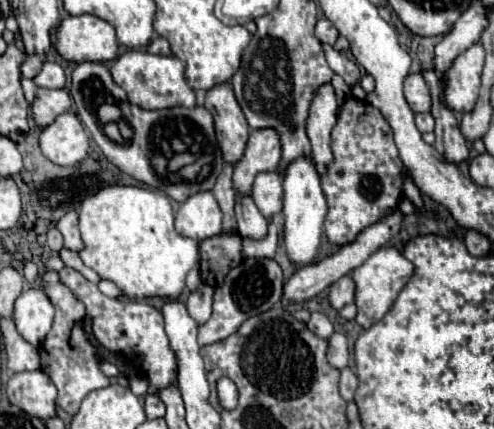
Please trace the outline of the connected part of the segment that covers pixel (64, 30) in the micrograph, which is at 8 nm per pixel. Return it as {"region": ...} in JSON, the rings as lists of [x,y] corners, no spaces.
{"region":[[[67,16],[57,28],[57,52],[71,62],[109,62],[117,56],[115,28],[93,16]]]}

